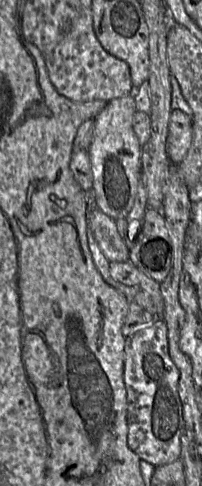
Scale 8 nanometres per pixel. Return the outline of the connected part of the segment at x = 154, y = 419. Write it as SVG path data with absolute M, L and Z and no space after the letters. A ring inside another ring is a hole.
M156 319L147 327L125 338L123 378L127 394L127 444L141 459L160 466L180 459L184 420L178 393L179 373L169 355L167 326Z

